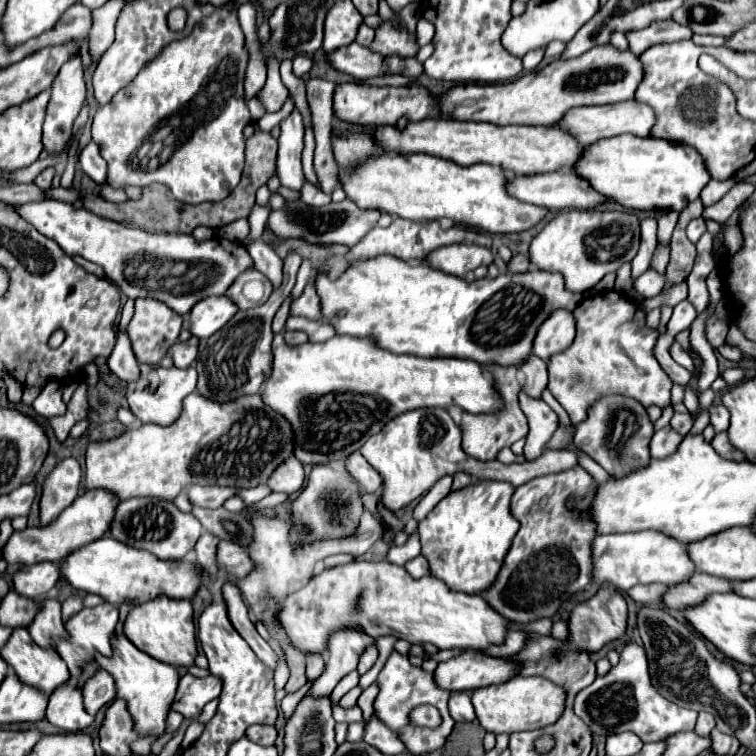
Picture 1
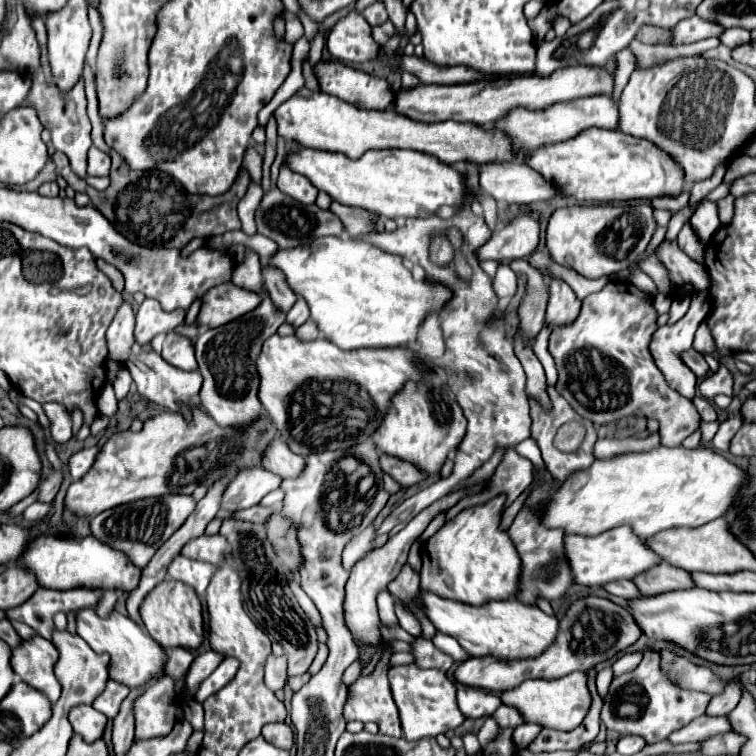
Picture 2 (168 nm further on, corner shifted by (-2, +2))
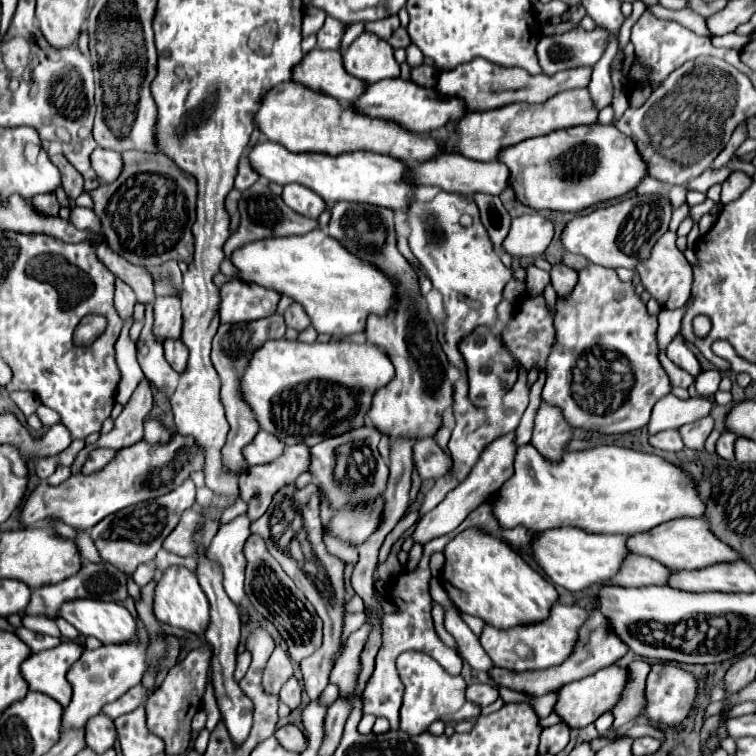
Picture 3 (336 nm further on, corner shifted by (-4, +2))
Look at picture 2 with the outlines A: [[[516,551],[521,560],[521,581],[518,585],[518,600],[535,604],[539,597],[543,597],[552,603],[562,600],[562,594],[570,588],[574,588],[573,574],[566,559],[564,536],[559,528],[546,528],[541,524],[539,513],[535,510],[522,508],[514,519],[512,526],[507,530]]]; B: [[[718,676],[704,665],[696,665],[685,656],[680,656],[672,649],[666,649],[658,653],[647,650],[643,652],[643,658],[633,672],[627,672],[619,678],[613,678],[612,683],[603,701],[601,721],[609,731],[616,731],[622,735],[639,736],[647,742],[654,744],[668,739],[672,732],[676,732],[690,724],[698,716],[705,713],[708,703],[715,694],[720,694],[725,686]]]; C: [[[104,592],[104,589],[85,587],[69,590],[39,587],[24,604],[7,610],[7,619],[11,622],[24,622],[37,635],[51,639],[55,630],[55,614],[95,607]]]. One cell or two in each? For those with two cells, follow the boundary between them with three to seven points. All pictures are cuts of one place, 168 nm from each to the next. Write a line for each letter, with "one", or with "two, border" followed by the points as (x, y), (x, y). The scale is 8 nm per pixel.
A: one
B: two, border (661, 653), (660, 666), (674, 682), (686, 688), (705, 691), (711, 696)
C: one

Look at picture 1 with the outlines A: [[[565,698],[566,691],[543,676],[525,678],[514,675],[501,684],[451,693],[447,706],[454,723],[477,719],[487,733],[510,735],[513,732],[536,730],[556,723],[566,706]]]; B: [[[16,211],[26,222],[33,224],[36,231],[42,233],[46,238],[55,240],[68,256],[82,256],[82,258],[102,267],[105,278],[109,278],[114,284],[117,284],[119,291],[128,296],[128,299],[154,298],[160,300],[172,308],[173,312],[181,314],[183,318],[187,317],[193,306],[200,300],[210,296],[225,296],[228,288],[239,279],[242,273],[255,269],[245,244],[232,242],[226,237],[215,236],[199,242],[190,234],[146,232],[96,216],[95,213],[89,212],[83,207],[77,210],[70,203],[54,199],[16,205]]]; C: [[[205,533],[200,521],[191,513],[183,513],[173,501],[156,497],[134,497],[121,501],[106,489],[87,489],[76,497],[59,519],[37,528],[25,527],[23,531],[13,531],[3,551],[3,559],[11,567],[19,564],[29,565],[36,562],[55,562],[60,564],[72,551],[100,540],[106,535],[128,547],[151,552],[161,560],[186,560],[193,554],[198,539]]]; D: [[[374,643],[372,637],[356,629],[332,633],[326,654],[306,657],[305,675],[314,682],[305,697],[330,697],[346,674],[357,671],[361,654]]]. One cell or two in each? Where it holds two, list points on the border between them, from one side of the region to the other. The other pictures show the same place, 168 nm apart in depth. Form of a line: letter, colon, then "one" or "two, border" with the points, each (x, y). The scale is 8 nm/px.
A: two, border (471, 691), (471, 706), (476, 718)
B: one
C: two, border (121, 501), (116, 507), (115, 514), (108, 527), (109, 534)
D: two, border (325, 654), (325, 666), (319, 676), (313, 680)

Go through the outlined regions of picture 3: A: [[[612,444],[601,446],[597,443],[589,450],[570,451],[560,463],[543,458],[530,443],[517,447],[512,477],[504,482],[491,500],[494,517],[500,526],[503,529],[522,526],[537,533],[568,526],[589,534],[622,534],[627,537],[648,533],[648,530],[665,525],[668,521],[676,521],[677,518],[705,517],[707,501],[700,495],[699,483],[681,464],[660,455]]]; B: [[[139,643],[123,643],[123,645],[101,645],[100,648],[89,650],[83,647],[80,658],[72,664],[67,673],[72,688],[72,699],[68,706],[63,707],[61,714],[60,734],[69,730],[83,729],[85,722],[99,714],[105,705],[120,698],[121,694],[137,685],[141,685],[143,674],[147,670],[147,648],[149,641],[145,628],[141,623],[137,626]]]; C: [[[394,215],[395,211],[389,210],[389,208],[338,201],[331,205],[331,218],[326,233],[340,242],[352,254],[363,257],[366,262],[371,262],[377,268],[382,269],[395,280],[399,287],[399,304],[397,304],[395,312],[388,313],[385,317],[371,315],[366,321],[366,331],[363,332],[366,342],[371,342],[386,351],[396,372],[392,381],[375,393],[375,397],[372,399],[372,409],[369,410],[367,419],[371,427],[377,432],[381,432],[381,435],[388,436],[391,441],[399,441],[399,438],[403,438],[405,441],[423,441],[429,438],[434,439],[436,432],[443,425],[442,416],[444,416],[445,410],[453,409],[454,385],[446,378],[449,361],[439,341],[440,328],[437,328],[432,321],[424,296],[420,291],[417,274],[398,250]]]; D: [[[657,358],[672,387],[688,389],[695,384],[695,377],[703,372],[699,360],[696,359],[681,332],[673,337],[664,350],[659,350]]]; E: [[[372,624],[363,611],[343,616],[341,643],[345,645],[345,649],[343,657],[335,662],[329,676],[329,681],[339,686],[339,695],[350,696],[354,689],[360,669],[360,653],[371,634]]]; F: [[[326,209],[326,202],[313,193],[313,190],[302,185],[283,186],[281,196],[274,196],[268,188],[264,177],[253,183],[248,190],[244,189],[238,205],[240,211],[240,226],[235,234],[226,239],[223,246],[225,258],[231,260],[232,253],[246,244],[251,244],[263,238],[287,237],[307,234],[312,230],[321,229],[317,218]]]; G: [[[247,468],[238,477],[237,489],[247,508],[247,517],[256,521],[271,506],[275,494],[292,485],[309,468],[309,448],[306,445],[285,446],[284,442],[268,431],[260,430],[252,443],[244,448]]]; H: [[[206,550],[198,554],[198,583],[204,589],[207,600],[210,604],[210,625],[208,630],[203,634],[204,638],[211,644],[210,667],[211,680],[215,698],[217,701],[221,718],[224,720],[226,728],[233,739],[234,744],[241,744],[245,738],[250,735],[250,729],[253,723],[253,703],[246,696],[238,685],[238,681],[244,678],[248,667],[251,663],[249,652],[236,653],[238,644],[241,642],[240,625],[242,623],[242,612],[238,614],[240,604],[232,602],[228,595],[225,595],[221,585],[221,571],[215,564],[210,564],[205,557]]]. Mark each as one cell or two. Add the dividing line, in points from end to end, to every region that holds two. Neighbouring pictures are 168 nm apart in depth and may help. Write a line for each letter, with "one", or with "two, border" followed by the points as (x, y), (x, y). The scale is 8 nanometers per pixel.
A: one
B: one
C: one
D: two, border (664, 350), (670, 359), (678, 366), (686, 369), (694, 377)
E: two, border (369, 619), (354, 631), (344, 643)
F: two, border (281, 196), (294, 210), (316, 219)
G: two, border (285, 446), (281, 454), (273, 461), (247, 465)
H: two, border (237, 653), (232, 674), (237, 681)

